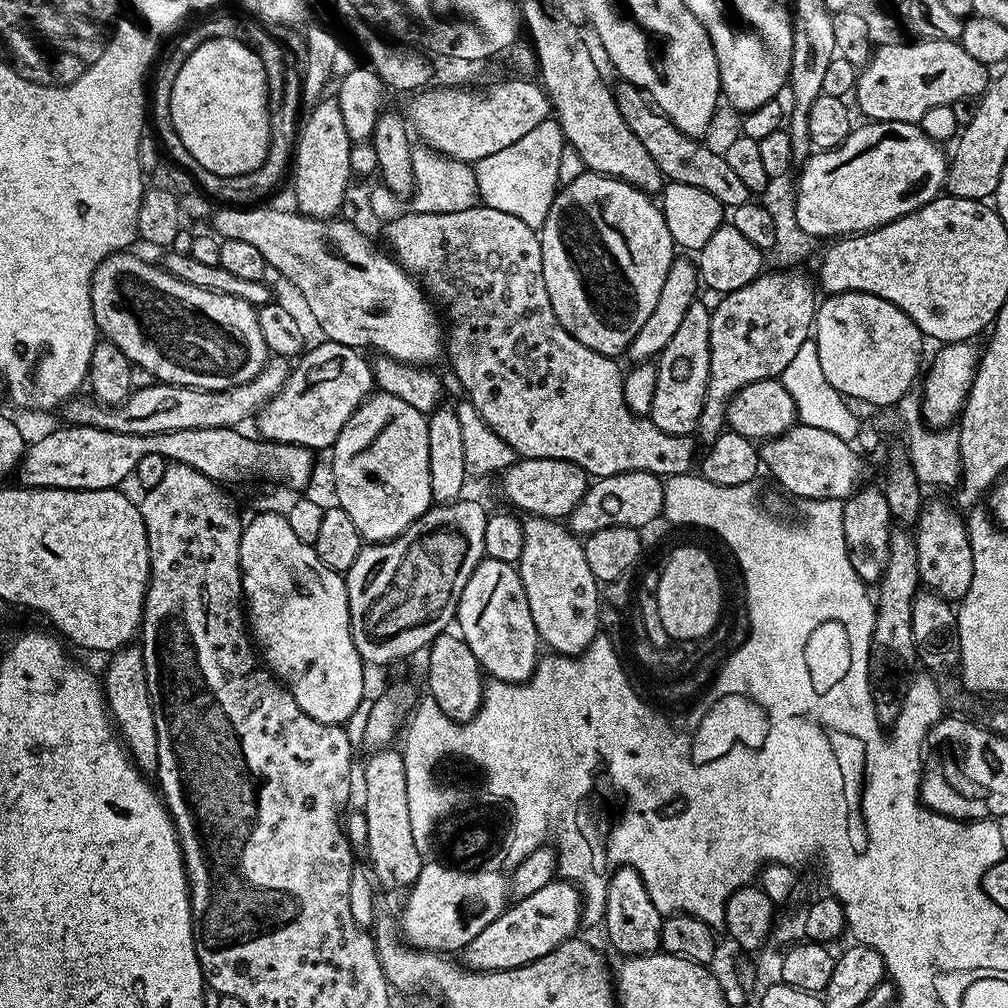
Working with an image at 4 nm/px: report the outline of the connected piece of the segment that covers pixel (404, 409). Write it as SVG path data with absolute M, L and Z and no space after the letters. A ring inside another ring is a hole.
M376 390L367 400L361 402L346 426L342 426L342 434L338 434L336 443L330 449L330 455L332 484L336 487L335 503L342 510L346 510L346 514L350 514L354 526L358 526L361 541L381 544L393 540L434 503L430 490L428 416L393 394Z

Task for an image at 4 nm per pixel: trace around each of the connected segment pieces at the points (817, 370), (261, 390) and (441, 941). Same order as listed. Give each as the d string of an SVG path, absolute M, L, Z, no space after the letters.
M809 338L802 342L798 354L794 354L790 366L786 366L786 370L778 379L782 386L786 386L786 394L790 394L794 402L799 423L829 430L838 434L838 438L849 442L855 441L861 419L850 410L849 401L841 396L838 390L834 390L830 382L826 382L826 374L822 374L822 362L818 362L818 346L815 339Z
M272 358L264 369L242 386L211 392L201 388L184 388L181 384L157 382L129 392L128 397L115 406L105 406L95 399L73 398L63 405L68 424L98 427L130 435L162 434L174 430L206 430L207 428L236 428L243 420L251 421L286 382L290 364L284 358Z
M432 859L422 866L422 874L418 874L407 896L404 913L398 916L398 931L404 943L422 952L441 954L459 953L470 941L478 938L494 918L503 914L510 900L505 873L503 876L488 868L463 872Z

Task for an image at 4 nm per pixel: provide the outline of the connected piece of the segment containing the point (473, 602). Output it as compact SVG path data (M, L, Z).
M480 560L466 582L466 590L462 590L455 623L460 624L459 635L474 650L474 658L478 658L481 669L491 679L521 684L532 675L542 641L532 621L517 565Z

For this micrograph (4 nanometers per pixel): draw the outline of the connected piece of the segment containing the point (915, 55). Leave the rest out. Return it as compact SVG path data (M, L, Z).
M920 38L915 42L884 42L859 69L854 97L861 114L869 121L919 122L922 114L934 110L934 106L956 106L959 100L971 101L979 97L987 88L989 79L986 65L970 58L957 41Z

